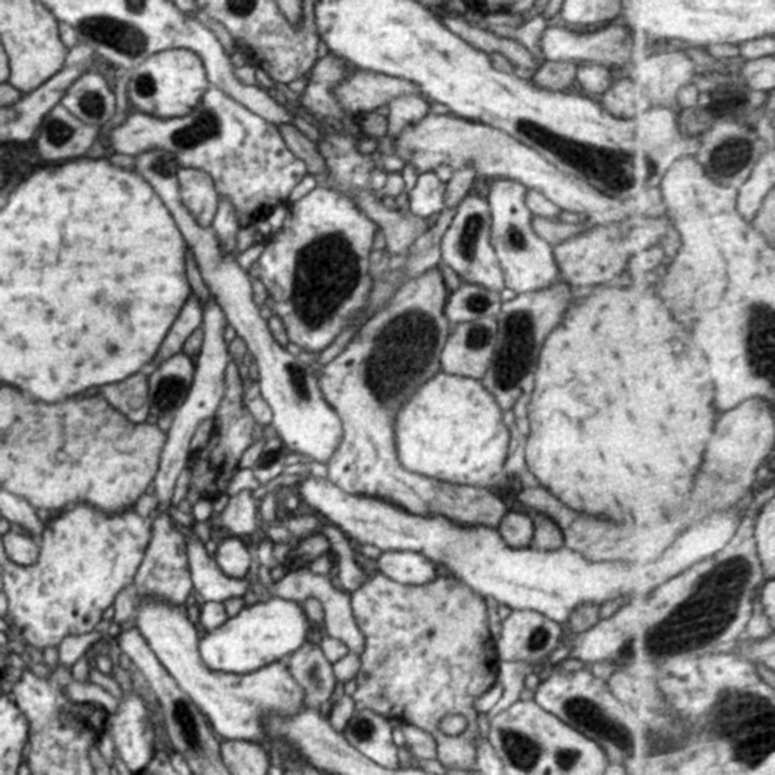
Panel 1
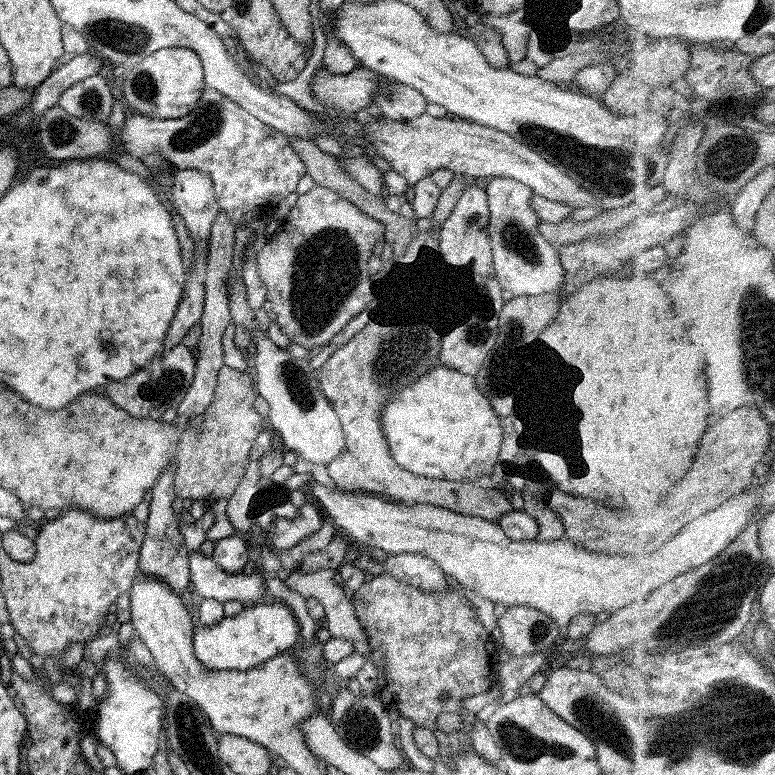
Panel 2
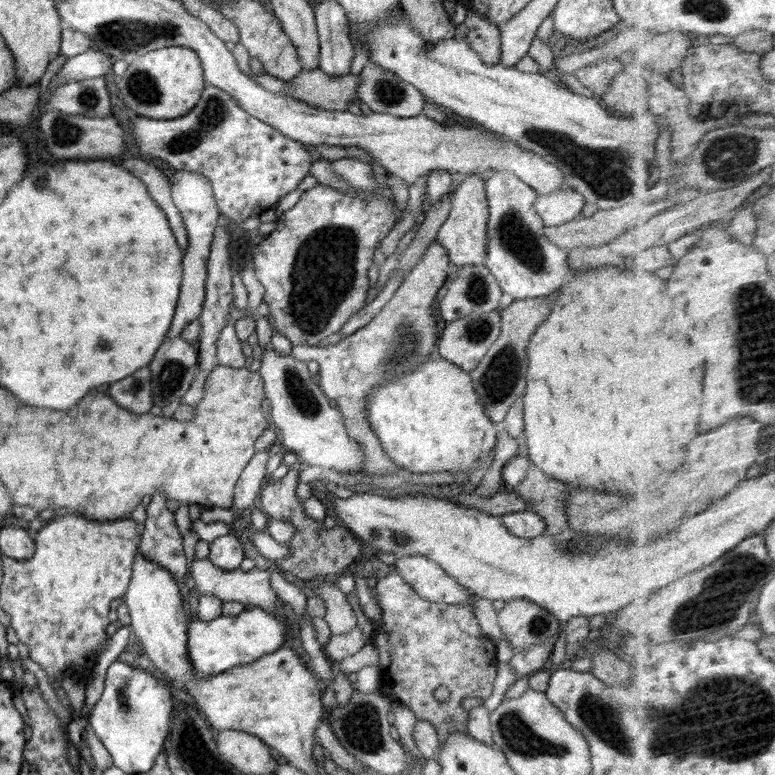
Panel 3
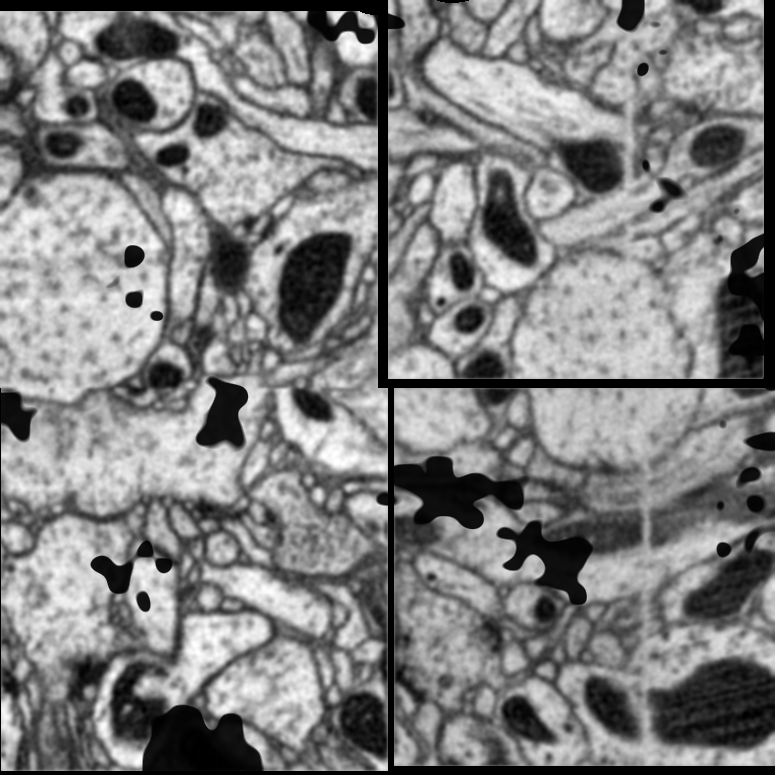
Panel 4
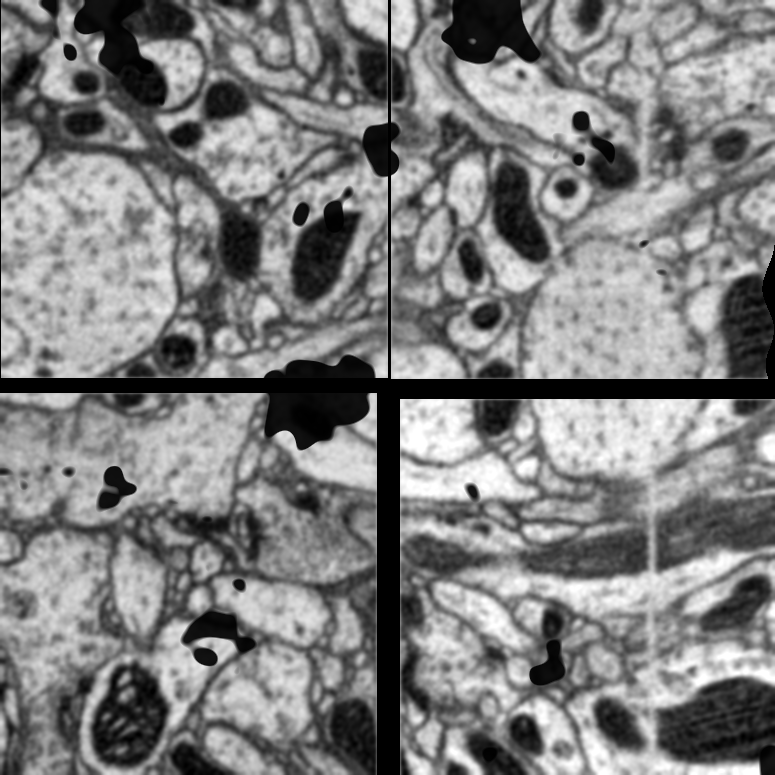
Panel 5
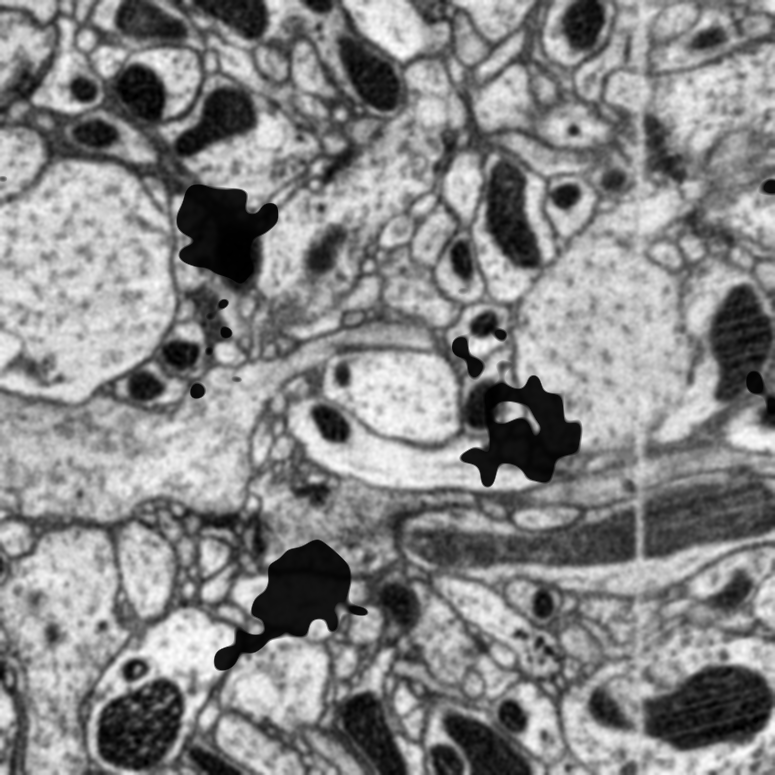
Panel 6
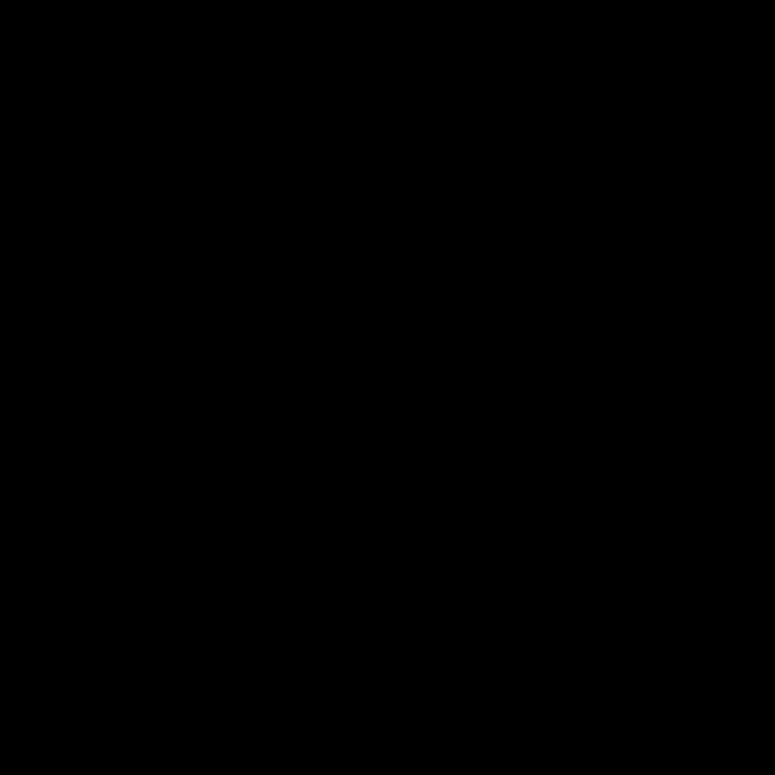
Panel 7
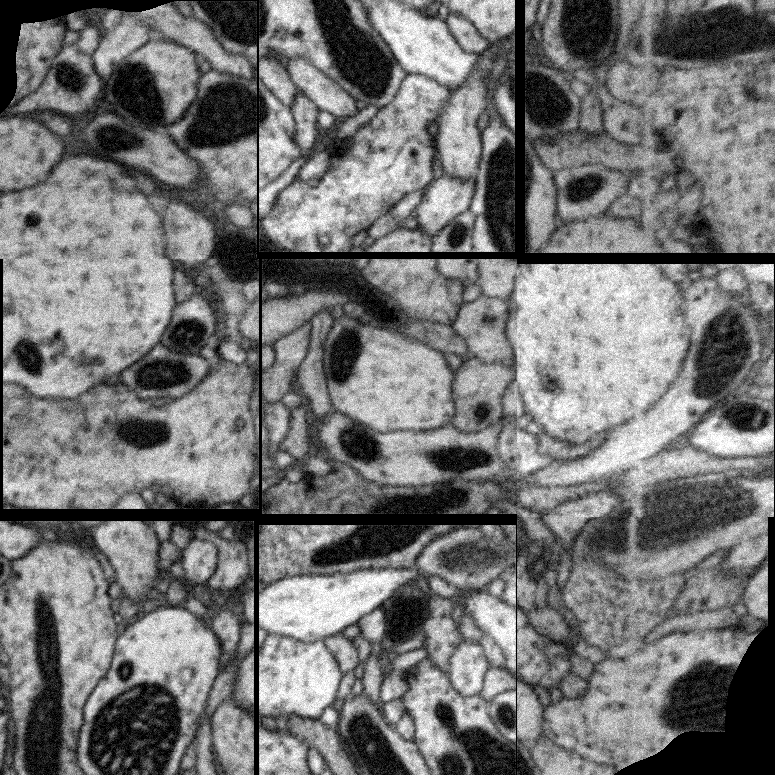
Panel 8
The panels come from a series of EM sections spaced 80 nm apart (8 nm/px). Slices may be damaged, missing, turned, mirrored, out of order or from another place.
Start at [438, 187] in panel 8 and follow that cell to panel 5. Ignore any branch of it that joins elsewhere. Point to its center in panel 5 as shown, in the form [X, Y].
[436, 232]

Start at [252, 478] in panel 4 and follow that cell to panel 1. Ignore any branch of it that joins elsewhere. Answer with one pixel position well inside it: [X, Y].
[239, 518]

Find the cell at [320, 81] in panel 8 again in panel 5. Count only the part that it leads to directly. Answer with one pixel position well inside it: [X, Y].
[309, 52]

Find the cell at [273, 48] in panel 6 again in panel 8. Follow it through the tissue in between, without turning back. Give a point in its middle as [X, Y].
[276, 78]

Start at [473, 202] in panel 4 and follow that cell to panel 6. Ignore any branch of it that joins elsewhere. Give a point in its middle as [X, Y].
[463, 183]

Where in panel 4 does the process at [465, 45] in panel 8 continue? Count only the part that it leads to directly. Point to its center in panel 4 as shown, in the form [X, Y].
[470, 34]

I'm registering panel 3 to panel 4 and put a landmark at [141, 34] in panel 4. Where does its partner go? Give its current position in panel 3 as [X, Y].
[151, 23]

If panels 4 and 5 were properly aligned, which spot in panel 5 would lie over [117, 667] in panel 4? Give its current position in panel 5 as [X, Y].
[106, 676]

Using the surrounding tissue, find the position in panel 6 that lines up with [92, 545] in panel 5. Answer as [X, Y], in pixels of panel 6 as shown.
[103, 540]

